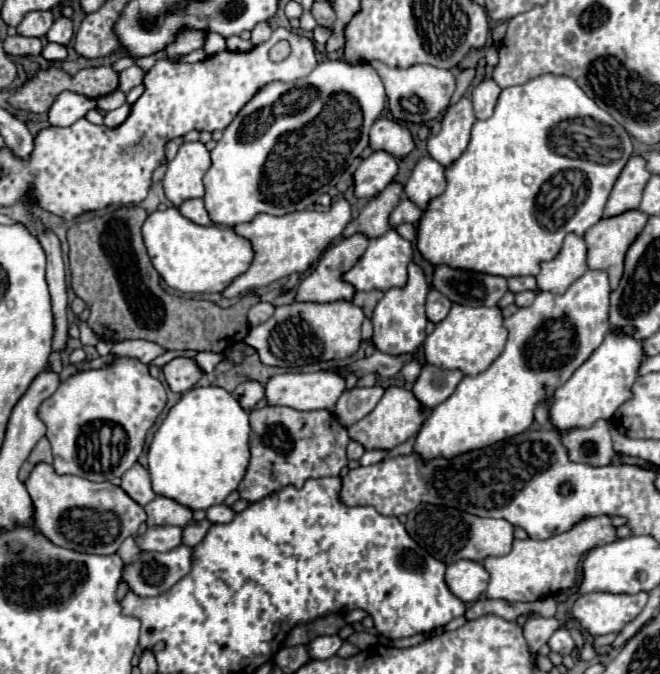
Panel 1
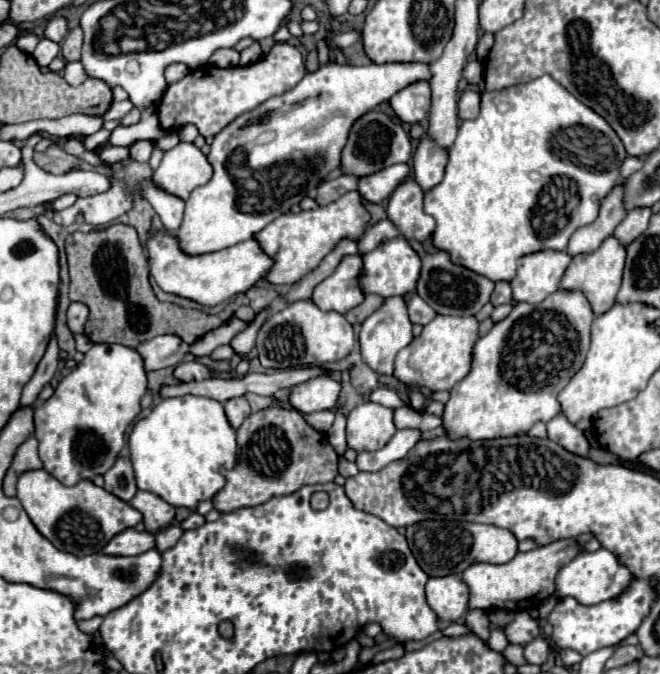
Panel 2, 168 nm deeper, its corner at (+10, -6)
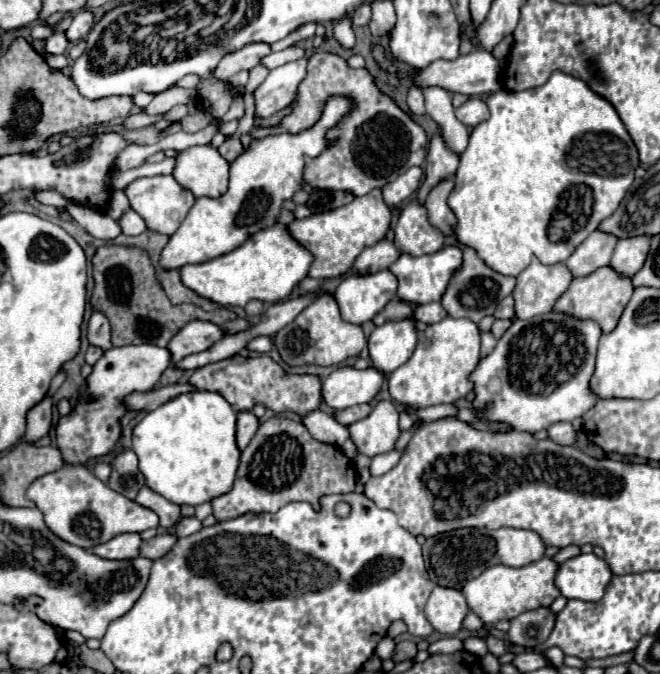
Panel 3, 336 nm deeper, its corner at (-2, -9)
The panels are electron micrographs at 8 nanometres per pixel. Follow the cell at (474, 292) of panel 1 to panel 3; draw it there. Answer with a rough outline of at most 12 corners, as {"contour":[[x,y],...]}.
{"contour":[[472,247],[442,307],[478,323],[512,293],[516,277],[490,269]]}

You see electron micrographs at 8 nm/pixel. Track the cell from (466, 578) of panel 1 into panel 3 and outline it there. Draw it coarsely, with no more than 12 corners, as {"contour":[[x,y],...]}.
{"contour":[[434,587],[424,613],[438,633],[454,635],[468,613],[462,591]]}

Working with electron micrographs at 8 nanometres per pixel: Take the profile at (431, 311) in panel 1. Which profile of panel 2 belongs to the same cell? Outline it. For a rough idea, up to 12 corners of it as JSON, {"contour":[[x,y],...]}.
{"contour":[[418,294],[408,302],[414,324],[426,326],[436,312]]}

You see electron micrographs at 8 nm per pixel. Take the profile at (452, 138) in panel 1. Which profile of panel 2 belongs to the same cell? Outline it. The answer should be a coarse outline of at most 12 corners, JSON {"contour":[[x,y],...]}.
{"contour":[[424,136],[414,178],[428,192],[444,178],[448,148]]}

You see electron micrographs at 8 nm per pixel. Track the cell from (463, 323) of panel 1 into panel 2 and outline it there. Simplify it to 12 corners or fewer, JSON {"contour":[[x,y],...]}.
{"contour":[[436,316],[400,350],[406,386],[450,390],[468,376],[478,320]]}

